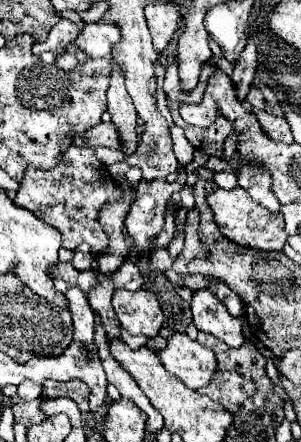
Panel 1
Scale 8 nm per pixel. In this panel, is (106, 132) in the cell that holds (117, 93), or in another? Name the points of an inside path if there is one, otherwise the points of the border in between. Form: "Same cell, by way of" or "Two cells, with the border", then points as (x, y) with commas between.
Two cells, with the border (111, 122), (114, 123), (116, 129), (120, 132), (121, 150)

